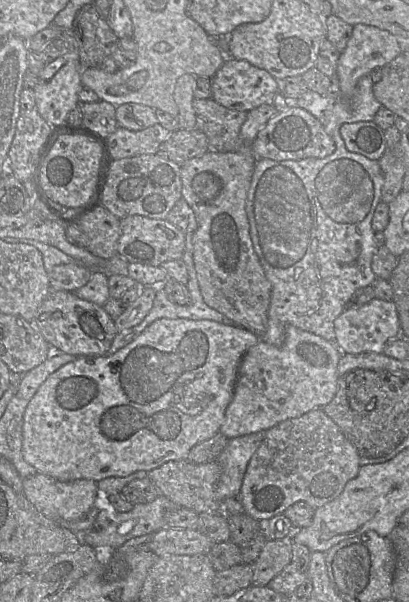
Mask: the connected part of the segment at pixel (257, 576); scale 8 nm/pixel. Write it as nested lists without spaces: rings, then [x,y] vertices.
[[[291,537],[268,540],[254,563],[254,586],[267,586],[292,560]]]

